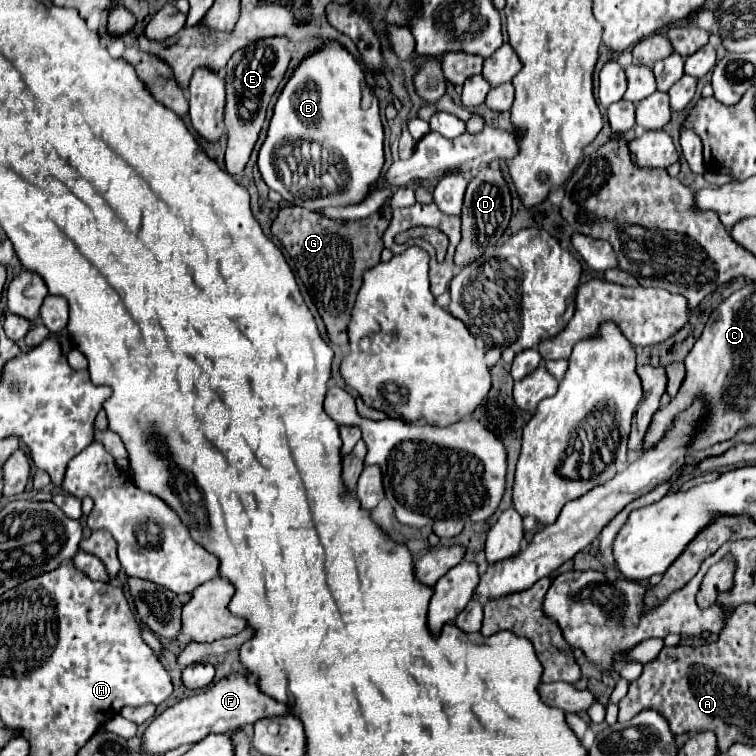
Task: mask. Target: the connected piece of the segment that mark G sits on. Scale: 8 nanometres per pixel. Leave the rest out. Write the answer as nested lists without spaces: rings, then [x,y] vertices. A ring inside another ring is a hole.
[[[388,200],[380,210],[362,220],[332,220],[300,206],[286,206],[280,208],[272,222],[272,234],[292,256],[298,276],[326,324],[328,338],[336,346],[348,346],[350,342],[346,328],[350,324],[352,308],[362,286],[362,276],[380,262],[380,252],[384,248],[382,234],[390,220],[392,208]]]

